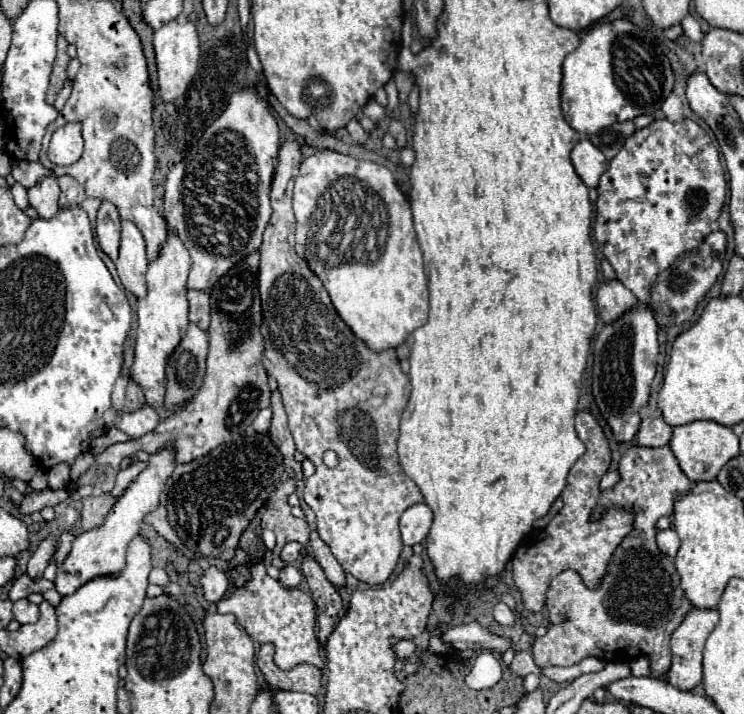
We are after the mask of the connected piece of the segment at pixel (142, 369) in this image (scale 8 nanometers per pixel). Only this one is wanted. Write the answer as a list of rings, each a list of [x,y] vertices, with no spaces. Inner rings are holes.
[[[168,229],[168,237],[160,247],[156,259],[150,261],[146,271],[148,295],[138,301],[138,335],[136,335],[136,355],[134,365],[130,369],[132,379],[142,387],[148,405],[160,407],[164,403],[166,391],[166,359],[180,343],[188,329],[188,303],[186,303],[186,277],[190,269],[190,257],[176,235],[176,231]]]

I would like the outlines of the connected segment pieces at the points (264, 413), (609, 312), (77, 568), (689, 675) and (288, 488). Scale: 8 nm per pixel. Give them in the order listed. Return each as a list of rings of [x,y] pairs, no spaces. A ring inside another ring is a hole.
[[[266,407],[266,409],[262,409],[262,411],[258,413],[258,417],[254,419],[252,427],[254,427],[254,431],[256,431],[256,433],[266,435],[266,433],[268,433],[268,429],[270,429],[270,421],[272,421],[272,409],[270,409],[270,407]]]
[[[612,279],[612,281],[604,281],[598,287],[596,303],[598,303],[598,311],[600,311],[600,317],[604,319],[604,323],[612,323],[626,309],[634,307],[638,303],[638,299],[618,279]]]
[[[162,449],[162,451],[154,453],[148,461],[148,467],[128,485],[124,495],[116,501],[114,509],[110,511],[106,521],[100,527],[80,533],[74,539],[72,551],[66,557],[66,561],[58,565],[58,573],[54,579],[54,589],[60,595],[72,595],[80,585],[84,585],[86,581],[90,581],[94,577],[116,575],[122,571],[126,547],[138,535],[140,525],[142,525],[142,517],[158,505],[158,495],[164,487],[164,481],[170,477],[172,469],[174,469],[174,453],[170,449]]]
[[[692,607],[688,611],[688,615],[682,619],[682,623],[676,627],[676,631],[672,633],[672,665],[664,673],[664,679],[668,683],[672,683],[674,687],[678,687],[680,691],[690,691],[702,681],[702,651],[704,651],[704,643],[706,643],[710,631],[716,627],[716,623],[718,623],[716,609]]]
[[[288,479],[282,487],[278,487],[270,495],[266,511],[262,515],[262,527],[276,533],[276,547],[274,547],[276,555],[280,555],[280,551],[286,543],[296,541],[296,543],[306,545],[308,537],[310,537],[310,529],[308,529],[306,521],[296,519],[290,513],[290,505],[288,505],[290,493],[294,493],[294,479]]]

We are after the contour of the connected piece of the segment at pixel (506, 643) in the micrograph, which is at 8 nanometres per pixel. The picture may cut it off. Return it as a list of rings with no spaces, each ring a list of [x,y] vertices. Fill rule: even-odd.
[[[468,623],[468,625],[458,625],[458,627],[446,627],[442,633],[442,639],[450,643],[454,649],[472,649],[472,651],[500,651],[504,653],[512,643],[506,637],[498,637],[484,629],[478,623]]]

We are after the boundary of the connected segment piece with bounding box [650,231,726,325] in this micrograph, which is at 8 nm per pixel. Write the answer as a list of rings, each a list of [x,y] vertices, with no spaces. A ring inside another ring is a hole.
[[[714,231],[708,235],[708,239],[700,243],[696,251],[680,255],[672,267],[668,267],[658,275],[658,281],[650,289],[650,305],[654,307],[658,325],[680,325],[694,315],[696,305],[704,299],[704,295],[716,283],[722,271],[720,255],[724,251],[726,251],[726,235],[722,231]]]

